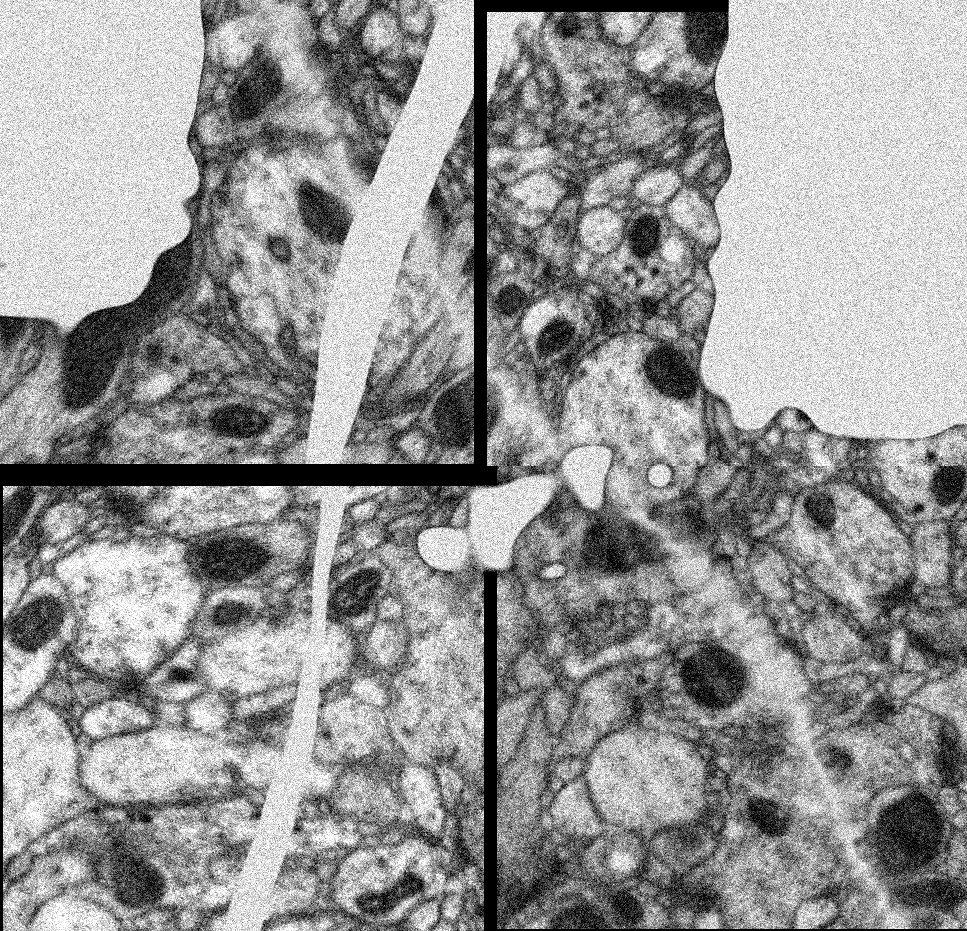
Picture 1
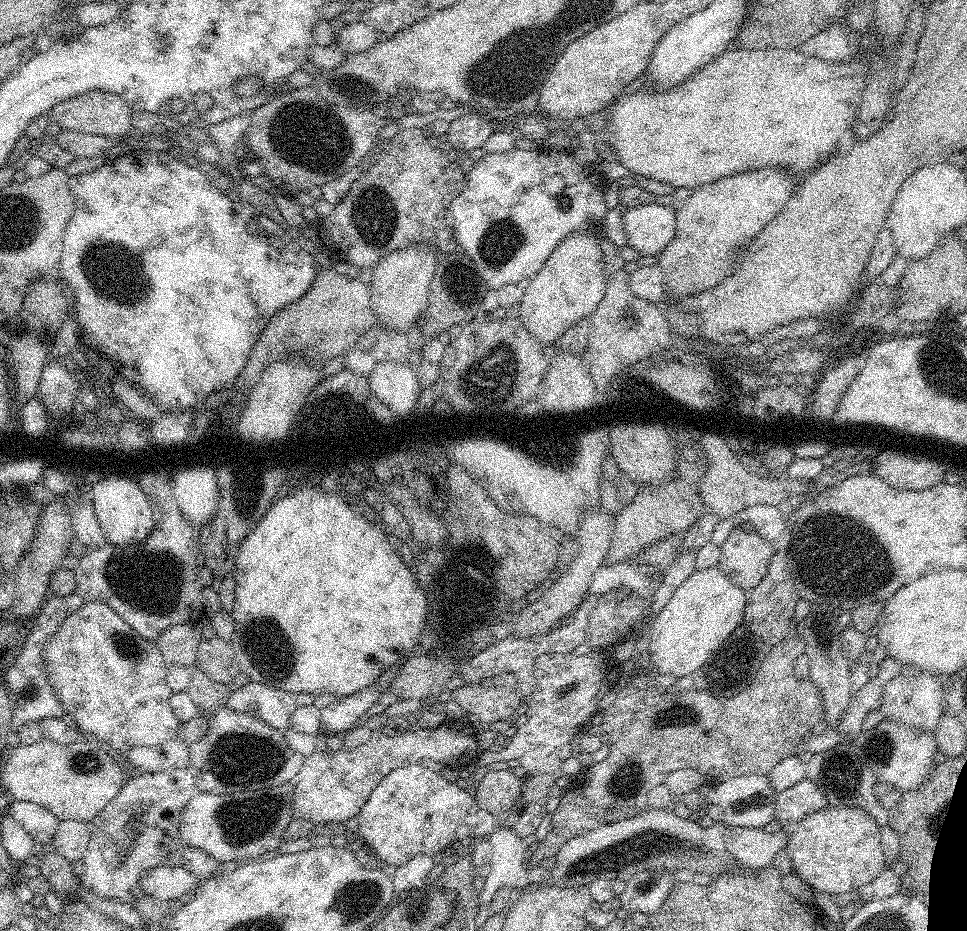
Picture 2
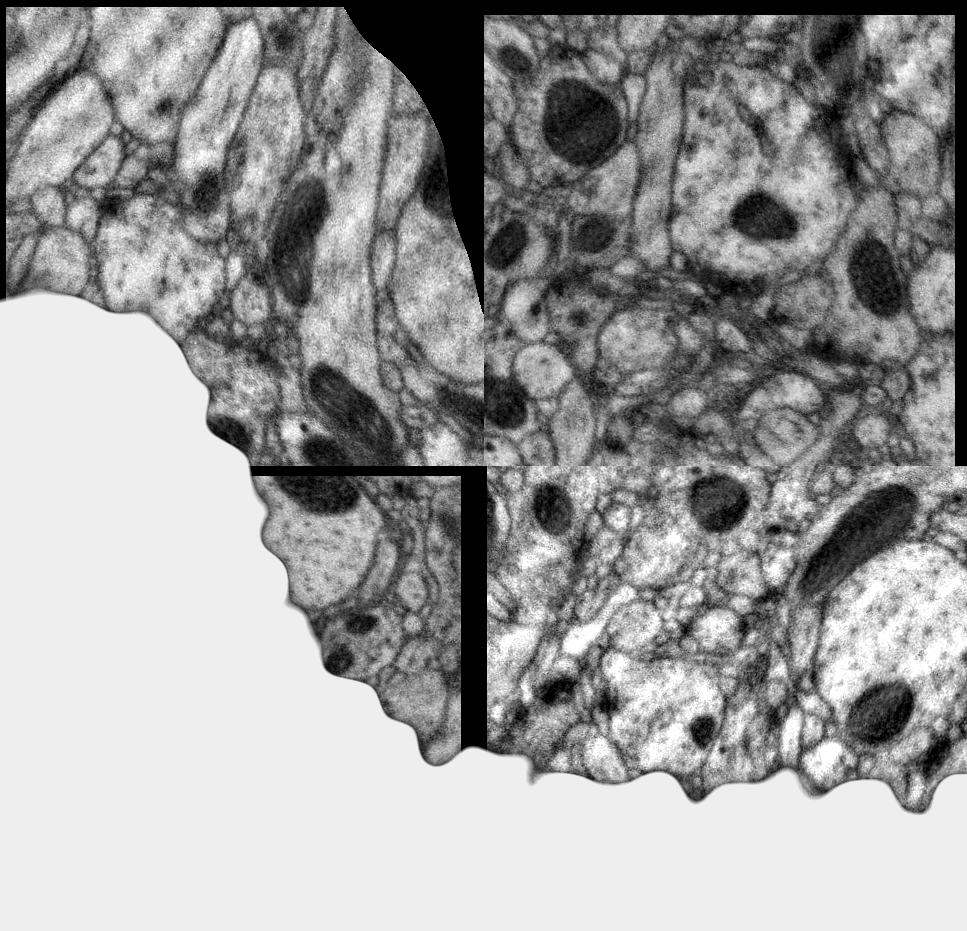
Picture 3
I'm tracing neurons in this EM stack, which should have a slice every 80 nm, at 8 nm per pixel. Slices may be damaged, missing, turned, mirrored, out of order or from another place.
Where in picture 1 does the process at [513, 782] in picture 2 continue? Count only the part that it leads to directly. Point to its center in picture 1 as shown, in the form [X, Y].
[827, 639]

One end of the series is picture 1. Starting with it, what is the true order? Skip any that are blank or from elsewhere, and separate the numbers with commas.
1, 3, 2

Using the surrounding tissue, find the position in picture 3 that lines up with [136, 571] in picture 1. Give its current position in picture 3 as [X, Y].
[161, 299]

